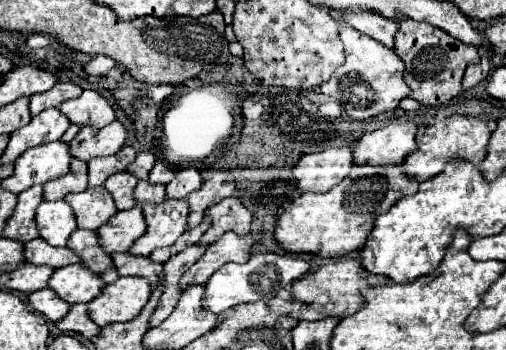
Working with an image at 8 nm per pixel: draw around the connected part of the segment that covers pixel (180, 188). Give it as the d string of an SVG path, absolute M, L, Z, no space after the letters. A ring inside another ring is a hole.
M193 166L181 168L175 174L175 180L171 180L167 184L167 198L187 198L187 194L197 190L201 184L203 184L203 180L201 180L201 172L197 168L193 168Z

